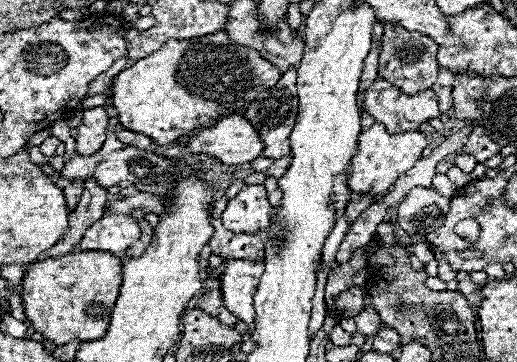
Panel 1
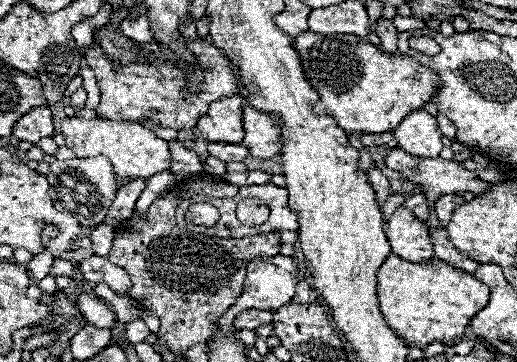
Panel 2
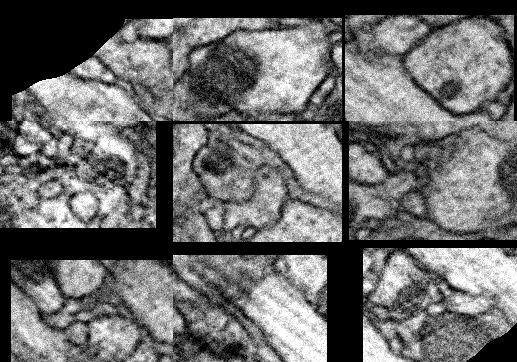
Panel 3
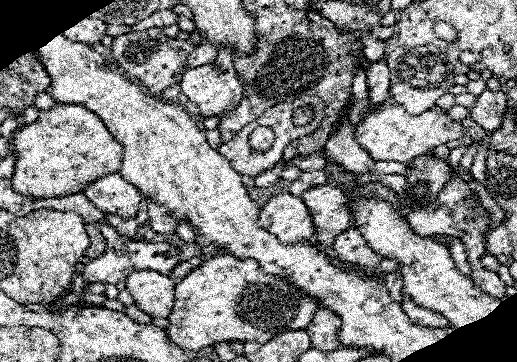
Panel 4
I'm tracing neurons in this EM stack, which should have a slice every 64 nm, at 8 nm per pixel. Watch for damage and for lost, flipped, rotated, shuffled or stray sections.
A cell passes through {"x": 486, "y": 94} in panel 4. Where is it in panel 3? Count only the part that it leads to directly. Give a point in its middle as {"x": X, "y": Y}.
{"x": 32, "y": 136}

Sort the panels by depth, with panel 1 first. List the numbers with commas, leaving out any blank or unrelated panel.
1, 3, 4, 2

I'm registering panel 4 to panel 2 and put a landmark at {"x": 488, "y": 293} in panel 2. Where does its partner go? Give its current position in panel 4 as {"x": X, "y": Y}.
{"x": 14, "y": 186}

